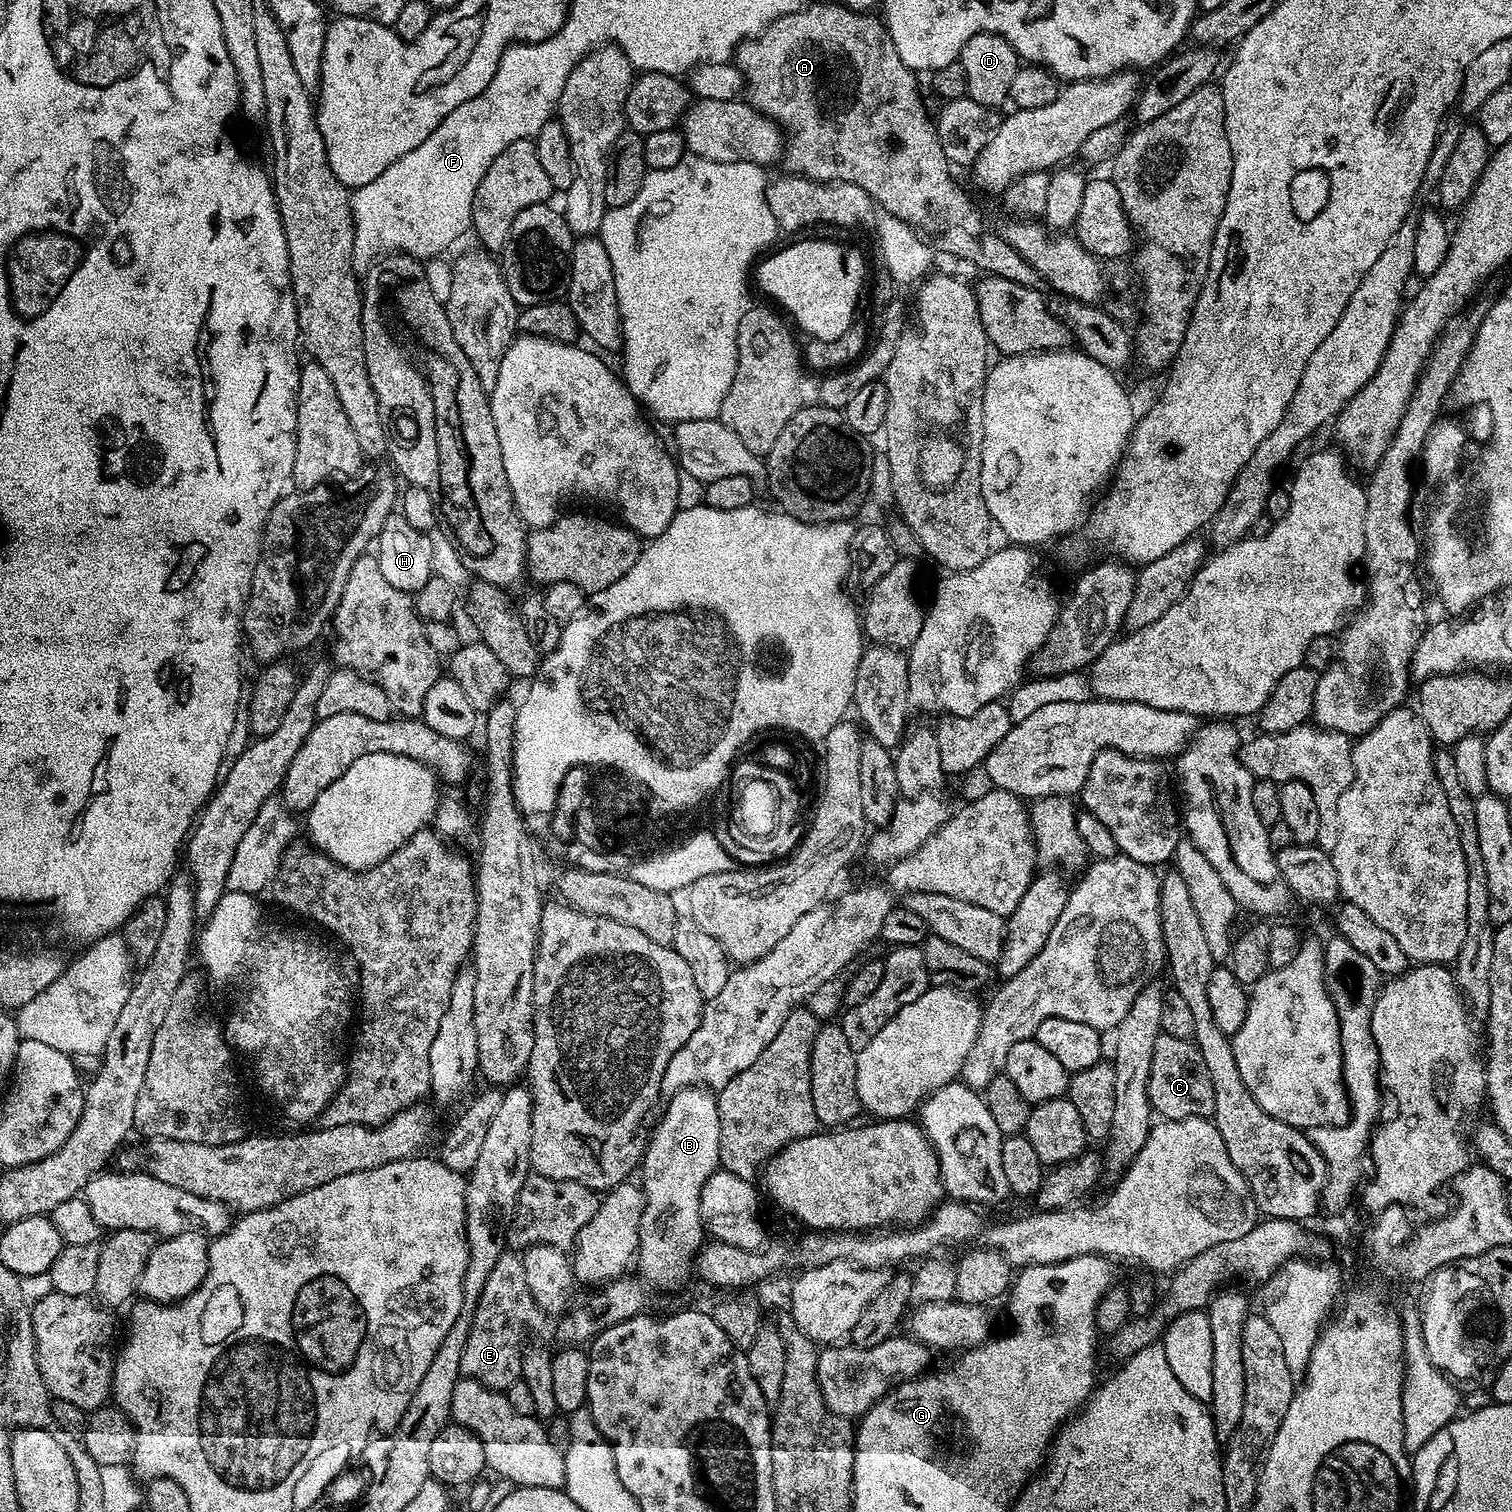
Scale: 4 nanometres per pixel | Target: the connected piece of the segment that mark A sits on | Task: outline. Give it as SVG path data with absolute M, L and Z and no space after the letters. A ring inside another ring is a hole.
M839 2L802 6L794 14L778 18L759 36L744 41L736 49L734 64L744 75L747 103L775 120L786 133L782 153L782 164L788 167L785 169L822 184L862 186L885 213L908 223L937 253L957 256L981 268L981 273L1001 276L1027 288L1037 287L1041 278L1030 262L1010 247L1003 235L995 236L988 229L971 200L956 185L953 169L946 154L942 154L933 117L924 109L916 85L917 73L898 58L888 25L879 15L872 15L876 14L856 12Z

